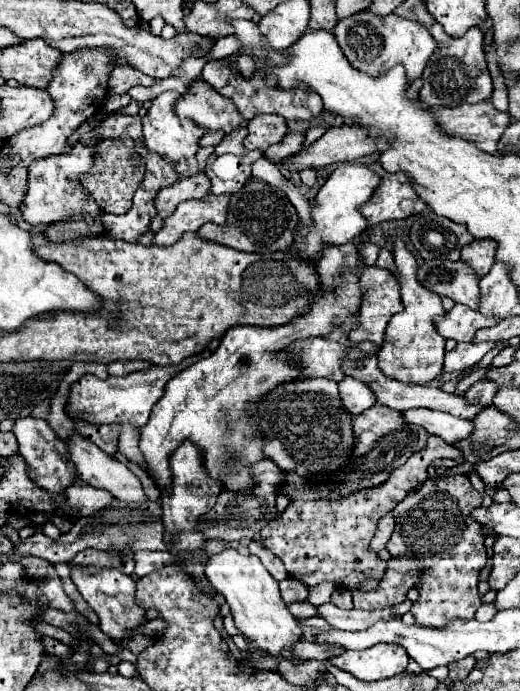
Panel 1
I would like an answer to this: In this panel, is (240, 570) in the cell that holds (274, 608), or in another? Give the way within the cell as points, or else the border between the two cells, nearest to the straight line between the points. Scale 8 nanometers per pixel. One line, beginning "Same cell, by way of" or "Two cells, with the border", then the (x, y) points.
Same cell, by way of (248, 594)

